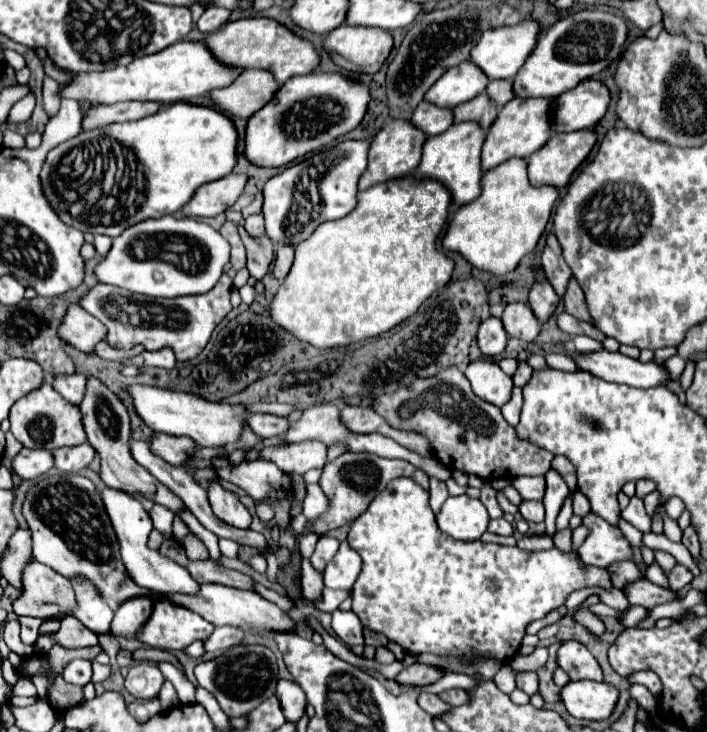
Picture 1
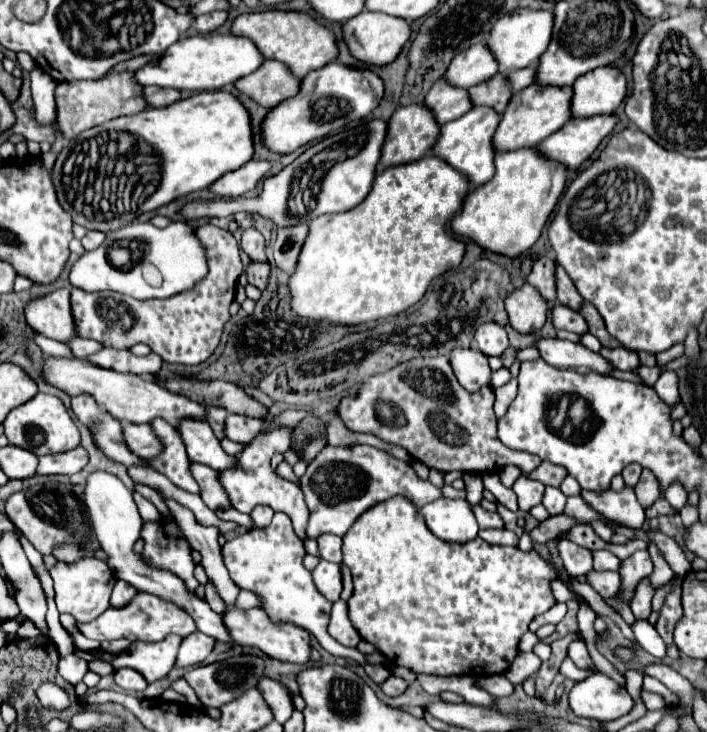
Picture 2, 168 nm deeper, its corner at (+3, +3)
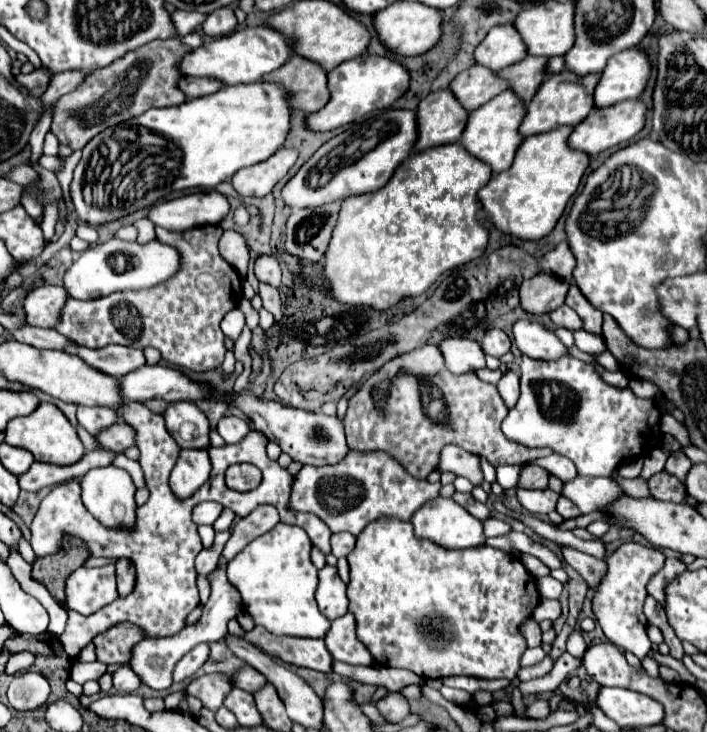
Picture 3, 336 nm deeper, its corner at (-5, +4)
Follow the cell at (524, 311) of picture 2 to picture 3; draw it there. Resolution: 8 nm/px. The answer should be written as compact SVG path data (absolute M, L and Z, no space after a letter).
M539 273L521 285L521 291L519 291L521 305L527 313L533 313L533 315L549 313L559 305L563 305L567 289L569 289L567 281L557 279L551 273Z

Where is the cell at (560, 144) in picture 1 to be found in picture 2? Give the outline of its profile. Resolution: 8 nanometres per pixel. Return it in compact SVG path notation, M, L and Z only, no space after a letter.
M613 114L593 116L593 118L573 118L561 130L545 138L537 150L567 170L577 170L601 144L601 140L611 134L617 118Z

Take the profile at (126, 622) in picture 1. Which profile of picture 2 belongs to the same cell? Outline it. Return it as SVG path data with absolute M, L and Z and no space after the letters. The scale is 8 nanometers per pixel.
M117 580L115 582L115 588L113 588L113 594L111 594L111 606L113 608L123 608L127 606L139 592L131 586L131 584L125 584L123 580Z

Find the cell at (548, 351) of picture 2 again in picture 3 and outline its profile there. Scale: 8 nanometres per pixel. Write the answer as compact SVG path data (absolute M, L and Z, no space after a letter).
M519 319L513 325L513 339L517 349L531 359L559 359L561 355L567 355L567 349L557 335L531 319Z

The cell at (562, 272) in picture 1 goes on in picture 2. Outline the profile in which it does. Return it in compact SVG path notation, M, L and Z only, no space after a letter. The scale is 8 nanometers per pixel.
M557 264L557 272L555 272L555 282L557 282L557 302L569 306L571 310L581 308L583 298L581 298L581 294L577 292L575 284L571 282L571 278L567 276L567 272L565 272L559 264Z

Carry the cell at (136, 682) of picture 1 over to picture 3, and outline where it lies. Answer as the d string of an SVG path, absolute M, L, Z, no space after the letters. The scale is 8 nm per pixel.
M121 665L113 671L113 687L117 689L117 693L121 693L121 695L133 693L139 685L141 685L141 681L137 679L137 675L133 673L133 669L129 665Z

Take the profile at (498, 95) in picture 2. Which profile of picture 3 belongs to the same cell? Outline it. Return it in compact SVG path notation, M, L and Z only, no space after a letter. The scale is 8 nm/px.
M527 55L523 61L513 63L499 71L501 77L511 81L511 89L521 97L523 103L529 103L541 83L547 79L547 57Z

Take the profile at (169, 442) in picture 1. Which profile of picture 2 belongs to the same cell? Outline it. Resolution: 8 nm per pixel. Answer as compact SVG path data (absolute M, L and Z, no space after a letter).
M123 424L123 432L125 432L125 442L129 444L129 448L141 456L141 458L157 458L161 454L163 442L161 438L153 432L153 426L149 424Z

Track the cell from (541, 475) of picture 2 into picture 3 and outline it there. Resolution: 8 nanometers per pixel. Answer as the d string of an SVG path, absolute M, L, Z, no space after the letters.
M523 465L519 473L517 487L521 489L545 489L549 479L549 471L539 465Z

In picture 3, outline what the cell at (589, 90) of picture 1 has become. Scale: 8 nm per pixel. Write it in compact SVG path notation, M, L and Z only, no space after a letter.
M641 47L613 55L595 89L595 107L609 107L625 99L637 99L651 77L651 63Z

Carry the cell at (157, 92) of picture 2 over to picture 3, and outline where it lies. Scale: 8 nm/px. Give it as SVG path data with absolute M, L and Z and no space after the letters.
M187 75L187 77L183 77L179 81L179 87L181 87L181 91L187 97L203 97L203 95L211 95L211 93L219 91L223 87L223 83L213 79L213 77L193 77L193 75Z

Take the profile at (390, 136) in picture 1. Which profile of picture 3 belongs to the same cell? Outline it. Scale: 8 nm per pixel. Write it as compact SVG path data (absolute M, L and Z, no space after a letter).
M451 89L429 93L417 109L419 139L415 151L455 143L467 125L469 111L457 101Z

